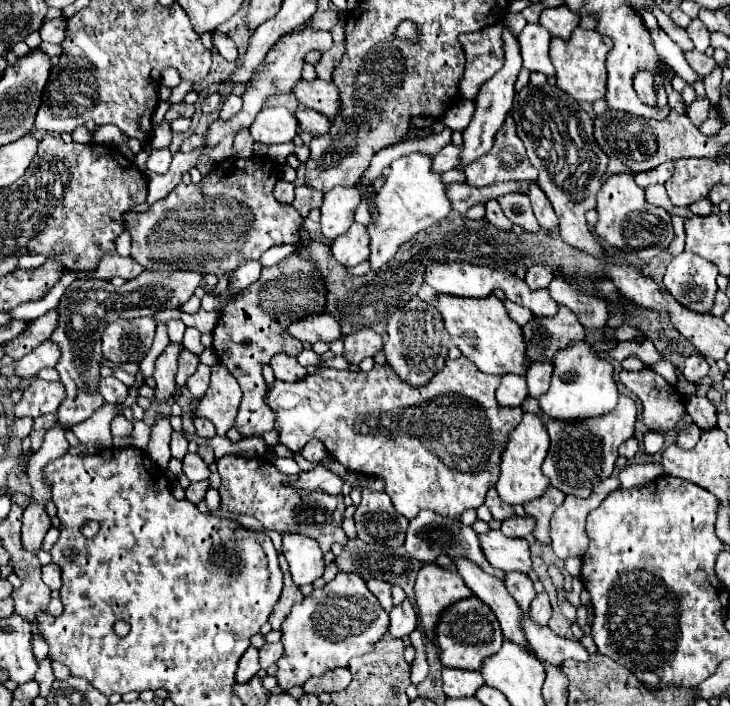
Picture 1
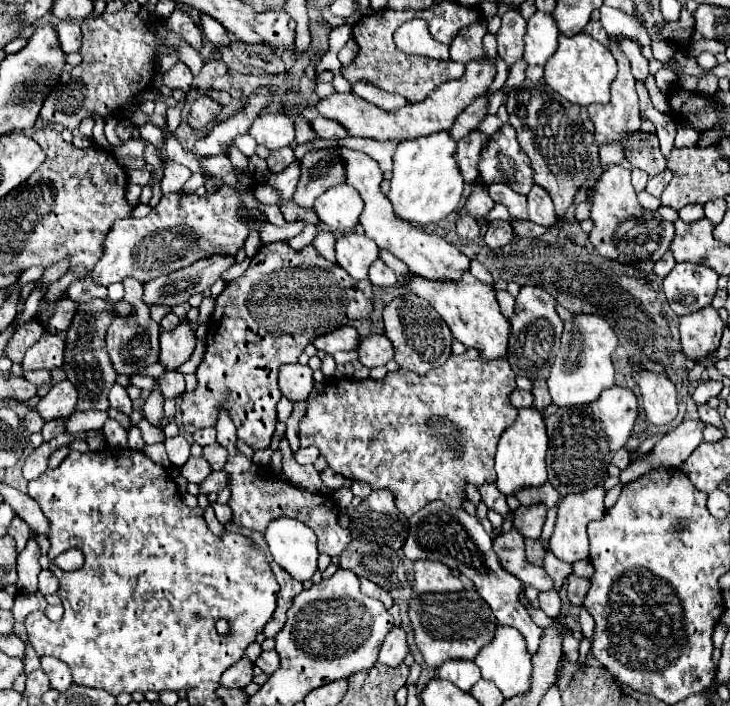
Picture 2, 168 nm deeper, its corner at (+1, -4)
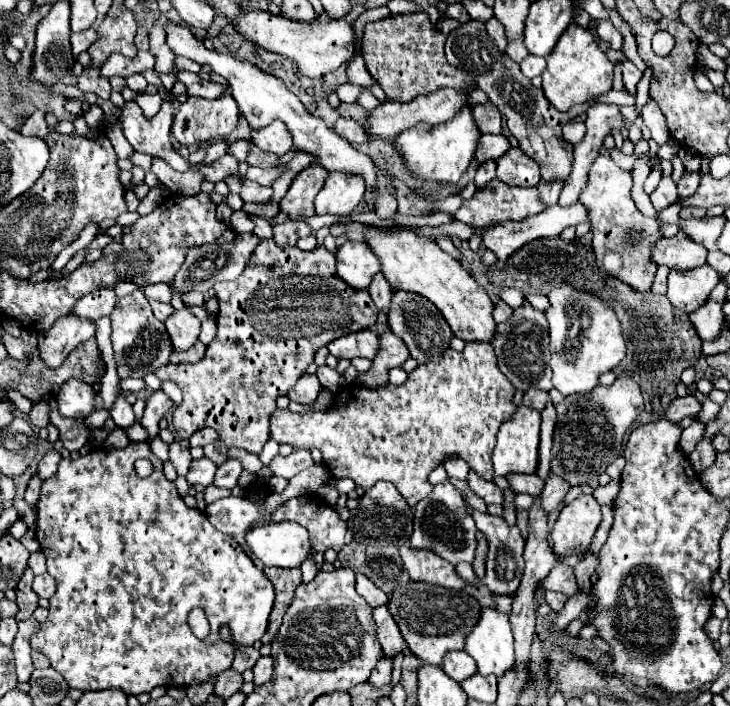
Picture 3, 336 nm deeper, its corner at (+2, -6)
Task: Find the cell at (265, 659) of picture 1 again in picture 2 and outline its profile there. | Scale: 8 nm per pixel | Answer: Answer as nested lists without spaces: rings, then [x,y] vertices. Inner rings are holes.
[[[263,651],[263,653],[257,657],[255,665],[257,665],[263,673],[271,675],[271,673],[279,667],[279,655],[277,655],[275,651]]]

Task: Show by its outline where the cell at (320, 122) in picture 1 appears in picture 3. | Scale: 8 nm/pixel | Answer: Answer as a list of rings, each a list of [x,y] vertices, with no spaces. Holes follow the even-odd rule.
[[[340,117],[340,119],[336,121],[334,131],[336,131],[342,139],[346,139],[346,141],[350,141],[350,143],[362,145],[362,143],[368,141],[368,135],[366,135],[364,125],[358,123],[358,121],[354,121],[354,119],[350,119],[350,117]]]

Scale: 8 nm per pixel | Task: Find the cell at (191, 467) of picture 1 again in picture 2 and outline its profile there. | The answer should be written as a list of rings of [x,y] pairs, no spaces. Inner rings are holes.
[[[189,457],[187,463],[181,467],[181,477],[185,477],[189,483],[201,483],[209,473],[211,467],[203,457]]]

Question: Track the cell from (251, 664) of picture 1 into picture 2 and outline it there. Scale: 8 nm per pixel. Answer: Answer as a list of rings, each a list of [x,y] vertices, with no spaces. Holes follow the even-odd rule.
[[[243,657],[241,661],[237,661],[233,667],[229,667],[223,677],[221,677],[221,685],[223,687],[235,687],[235,689],[241,689],[241,687],[247,687],[253,679],[253,663]]]

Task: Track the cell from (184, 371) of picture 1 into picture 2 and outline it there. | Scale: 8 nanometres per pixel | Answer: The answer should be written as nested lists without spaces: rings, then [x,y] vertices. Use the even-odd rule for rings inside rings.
[[[165,371],[159,377],[159,385],[161,385],[161,393],[165,395],[165,399],[179,397],[185,391],[185,375],[179,371]]]

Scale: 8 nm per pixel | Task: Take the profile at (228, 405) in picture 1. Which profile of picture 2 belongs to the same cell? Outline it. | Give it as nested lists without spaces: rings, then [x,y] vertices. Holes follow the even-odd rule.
[[[225,407],[219,409],[215,429],[217,429],[217,443],[229,451],[223,471],[229,473],[227,487],[231,489],[231,497],[229,497],[227,505],[233,511],[233,523],[243,525],[247,529],[255,529],[255,531],[265,531],[269,521],[273,521],[277,517],[291,517],[291,519],[303,521],[305,525],[309,525],[315,531],[315,535],[319,539],[319,553],[327,553],[333,557],[333,555],[339,555],[349,545],[351,533],[347,529],[341,529],[339,511],[333,507],[333,503],[329,499],[313,495],[313,493],[305,493],[305,491],[293,487],[291,483],[287,483],[285,479],[281,479],[277,475],[269,475],[265,467],[257,467],[251,459],[247,459],[245,455],[241,455],[237,451],[235,425]]]

